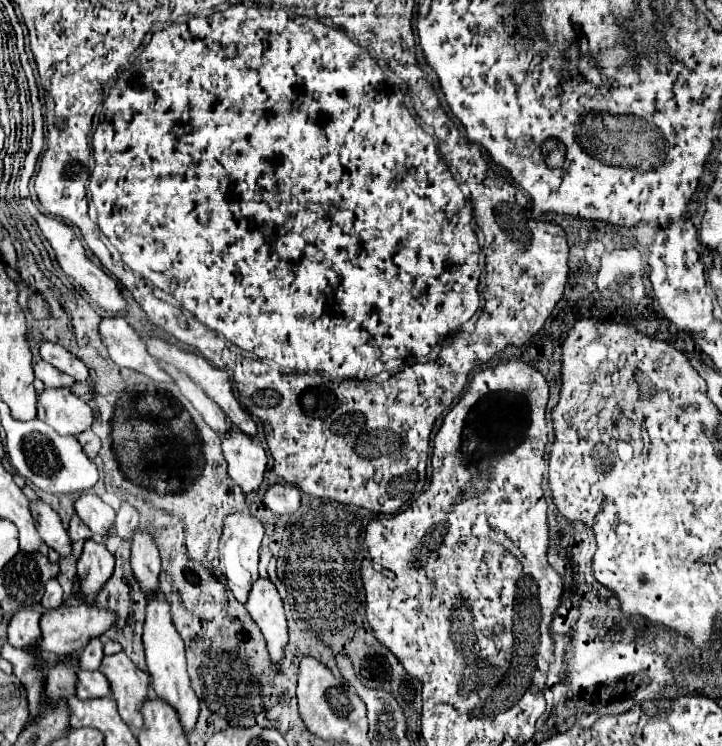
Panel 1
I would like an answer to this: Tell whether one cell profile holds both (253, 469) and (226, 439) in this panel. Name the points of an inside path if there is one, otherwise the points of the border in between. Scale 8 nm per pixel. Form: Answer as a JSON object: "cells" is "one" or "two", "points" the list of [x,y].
{"cells":"one","points":[[244,466]]}

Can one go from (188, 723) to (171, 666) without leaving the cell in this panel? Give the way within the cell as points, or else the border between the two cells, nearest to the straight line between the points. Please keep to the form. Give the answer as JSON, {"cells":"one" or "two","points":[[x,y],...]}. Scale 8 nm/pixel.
{"cells":"one","points":[[181,689]]}

